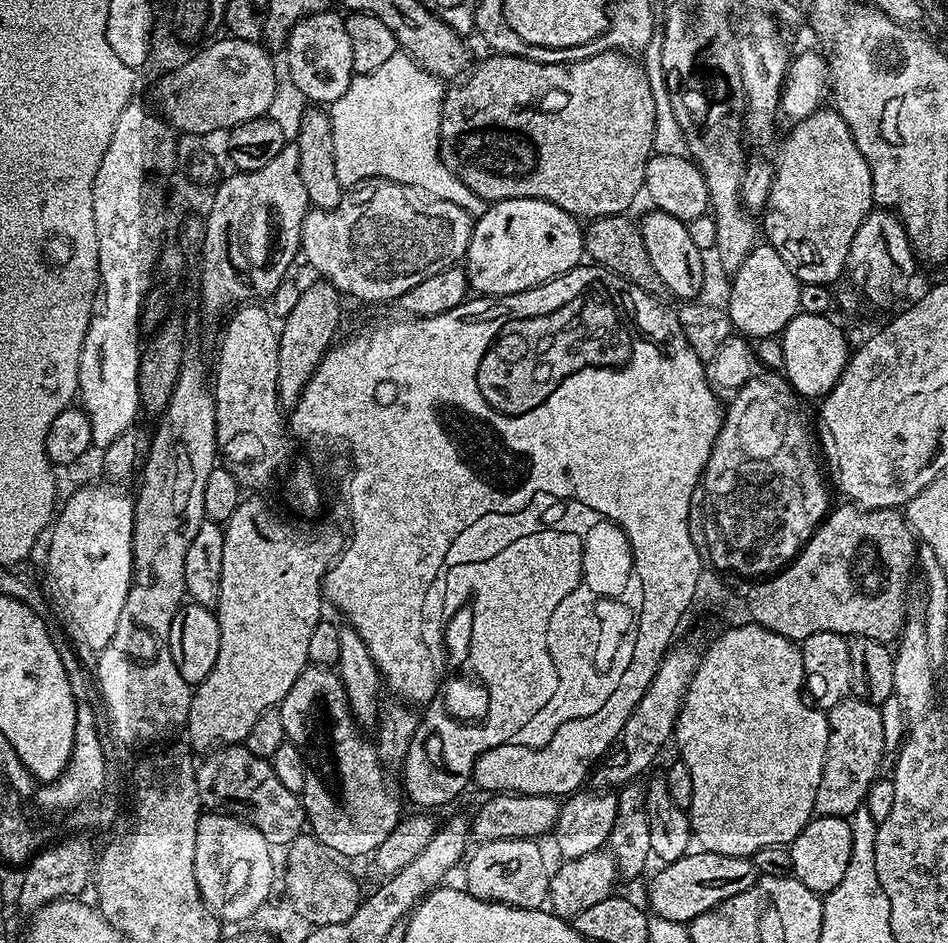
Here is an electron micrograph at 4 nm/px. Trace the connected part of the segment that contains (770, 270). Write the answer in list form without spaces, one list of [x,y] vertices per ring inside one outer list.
[[[767,242],[757,243],[731,277],[732,289],[726,311],[733,329],[748,338],[779,337],[800,311],[800,285],[776,248]]]

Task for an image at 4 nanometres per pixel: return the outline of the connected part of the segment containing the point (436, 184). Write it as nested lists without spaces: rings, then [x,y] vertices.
[[[397,54],[373,72],[353,75],[350,86],[342,98],[330,106],[332,133],[334,134],[334,162],[338,170],[338,182],[355,186],[366,180],[393,180],[399,184],[418,186],[443,200],[454,202],[467,210],[468,215],[479,218],[486,214],[489,201],[476,196],[444,164],[440,154],[440,119],[446,88],[439,76],[431,76],[411,56]]]

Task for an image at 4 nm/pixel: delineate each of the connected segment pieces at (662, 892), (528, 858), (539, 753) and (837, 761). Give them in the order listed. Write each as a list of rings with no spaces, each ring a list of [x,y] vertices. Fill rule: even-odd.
[[[703,850],[689,851],[687,856],[663,865],[661,872],[648,884],[648,904],[653,917],[661,916],[670,922],[688,924],[698,914],[718,906],[742,890],[750,890],[758,879],[756,867],[747,856],[723,856]]]
[[[535,839],[485,840],[477,843],[463,865],[463,887],[474,898],[489,900],[492,904],[544,908],[548,898],[550,867],[544,861],[543,850],[536,844],[539,843]]]
[[[563,724],[555,729],[553,740],[547,747],[539,750],[530,745],[506,744],[486,750],[479,756],[473,767],[474,784],[484,791],[484,794],[503,794],[514,792],[518,796],[555,796],[567,797],[581,787],[583,780],[589,779],[594,765],[609,751],[606,740],[598,730],[598,738],[578,740],[576,748],[572,748],[574,734],[568,734],[568,725]],[[596,740],[596,744],[588,744]]]
[[[849,698],[827,709],[828,741],[822,766],[822,778],[814,794],[816,816],[851,818],[868,799],[870,786],[881,775],[880,763],[886,757],[882,714],[877,705]]]

